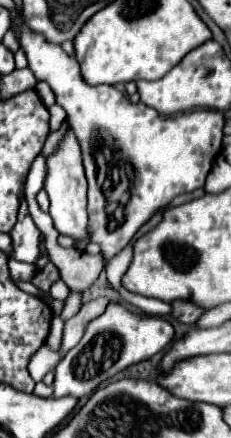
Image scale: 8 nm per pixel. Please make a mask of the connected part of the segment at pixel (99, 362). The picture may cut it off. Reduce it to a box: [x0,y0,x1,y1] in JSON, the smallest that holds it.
[52,302,174,398]

